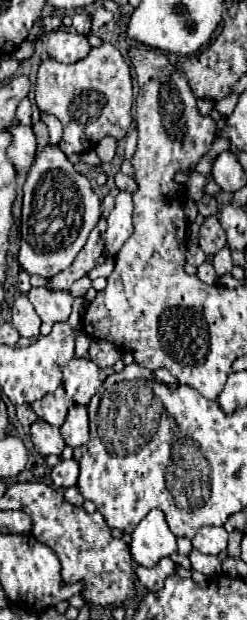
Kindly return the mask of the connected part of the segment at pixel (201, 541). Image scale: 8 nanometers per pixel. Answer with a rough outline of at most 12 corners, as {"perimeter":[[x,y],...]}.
{"perimeter":[[205,526],[193,538],[193,548],[219,554],[227,548],[223,526]]}

